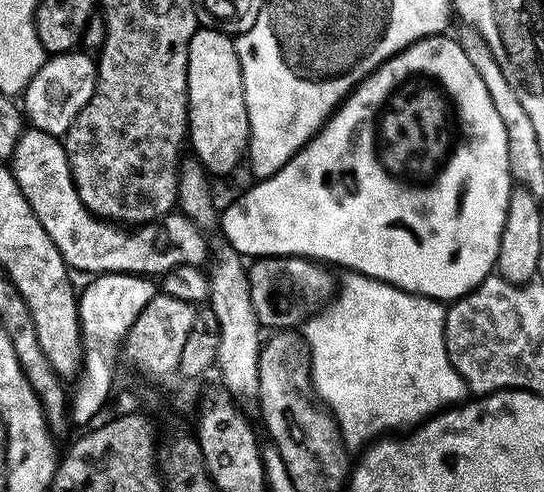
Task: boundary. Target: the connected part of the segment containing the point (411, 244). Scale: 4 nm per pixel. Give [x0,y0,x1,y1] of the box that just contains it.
[221,34,513,301]

